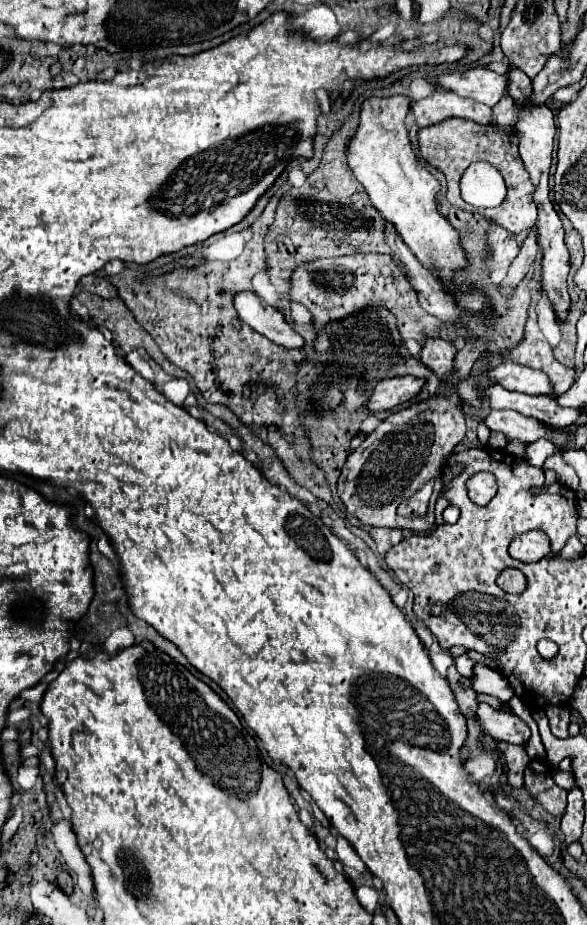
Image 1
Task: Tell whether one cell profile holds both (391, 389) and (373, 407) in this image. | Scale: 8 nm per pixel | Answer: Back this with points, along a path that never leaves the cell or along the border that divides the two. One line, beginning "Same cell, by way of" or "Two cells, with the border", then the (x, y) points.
Same cell, by way of (382, 400)

